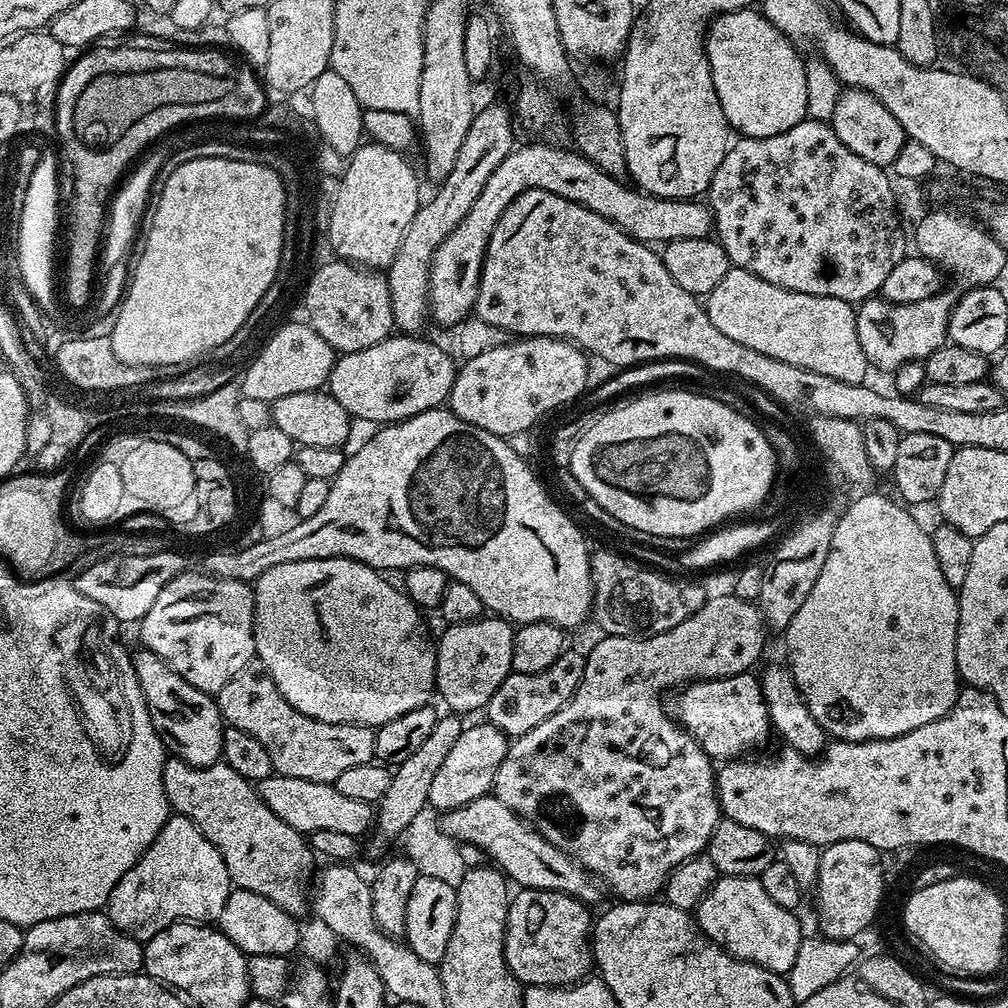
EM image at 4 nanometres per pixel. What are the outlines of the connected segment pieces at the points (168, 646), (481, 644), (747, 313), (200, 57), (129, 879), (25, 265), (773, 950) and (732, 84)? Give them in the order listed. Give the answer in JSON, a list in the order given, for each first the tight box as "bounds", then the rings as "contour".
[{"bounds":[138,570,256,694],"contour":[[[185,570],[162,586],[154,606],[138,621],[141,645],[166,662],[170,670],[182,674],[190,686],[215,694],[234,674],[245,671],[256,656],[255,613],[256,594],[251,583],[218,580],[200,570]]]},{"bounds":[436,614,514,714],"contour":[[[488,614],[479,620],[450,624],[443,629],[436,649],[436,692],[444,699],[449,713],[465,714],[487,709],[494,690],[512,673],[514,658],[513,625],[509,621]]]},{"bounds":[706,267,870,384],"contour":[[[729,267],[726,278],[722,278],[722,282],[718,282],[718,286],[714,286],[706,298],[706,307],[710,322],[714,322],[714,326],[726,334],[726,338],[734,338],[734,342],[742,342],[742,346],[750,346],[750,350],[758,350],[770,358],[778,358],[790,366],[798,366],[814,374],[838,378],[838,382],[863,384],[869,379],[870,365],[866,354],[862,354],[862,342],[858,342],[856,308],[849,301],[798,294],[782,286],[774,286],[741,268]]]},{"bounds":[54,42,234,140],"contour":[[[104,42],[99,46],[92,46],[81,51],[77,55],[80,57],[73,64],[71,61],[65,67],[64,77],[60,79],[60,85],[56,87],[54,97],[55,131],[60,134],[61,139],[67,140],[72,135],[70,121],[72,105],[75,104],[80,89],[84,88],[84,85],[93,76],[96,76],[96,73],[145,72],[146,70],[158,70],[159,68],[177,68],[178,70],[198,70],[198,74],[226,76],[234,68],[234,65],[232,66],[231,62],[216,48],[169,48],[169,46],[163,46],[158,50],[144,50],[141,47],[132,46],[129,42],[112,43],[116,42]]]},{"bounds":[106,814,234,942],"contour":[[[179,814],[169,815],[158,838],[142,854],[142,858],[114,886],[108,896],[106,914],[119,932],[147,942],[166,926],[177,922],[216,922],[226,906],[226,898],[234,891],[222,854],[206,842],[202,830]]]},{"bounds":[14,145,60,317],"contour":[[[43,145],[34,172],[28,180],[28,186],[23,188],[19,201],[20,214],[17,219],[18,231],[14,239],[14,256],[18,262],[20,274],[19,283],[25,293],[34,300],[41,313],[48,317],[56,310],[56,298],[54,296],[54,250],[56,248],[56,230],[58,228],[58,214],[60,218],[60,200],[58,204],[58,158],[55,152]]]},{"bounds":[694,875,802,974],"contour":[[[717,875],[714,886],[695,908],[694,915],[696,925],[734,958],[781,974],[788,973],[790,966],[794,966],[794,958],[798,958],[802,931],[797,913],[773,902],[759,876]]]},{"bounds":[704,8,808,138],"contour":[[[743,8],[737,12],[725,12],[724,15],[716,17],[711,24],[708,25],[708,35],[704,45],[708,51],[708,61],[710,62],[710,70],[714,78],[714,90],[718,90],[718,102],[722,102],[722,114],[726,114],[726,122],[729,129],[733,133],[739,134],[741,137],[747,138],[770,138],[774,134],[782,134],[786,130],[790,130],[794,126],[798,126],[808,116],[806,110],[806,63],[805,57],[800,57],[797,45],[786,38],[786,34],[782,34],[782,30],[778,30],[765,18],[763,11],[753,10],[752,8]]]}]

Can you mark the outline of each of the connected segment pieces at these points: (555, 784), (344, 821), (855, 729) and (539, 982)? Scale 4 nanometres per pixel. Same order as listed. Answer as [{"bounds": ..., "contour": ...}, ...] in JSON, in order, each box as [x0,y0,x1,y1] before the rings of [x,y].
[{"bounds":[494,594,766,901],"contour":[[[725,594],[725,596],[709,595],[704,601],[702,610],[698,610],[693,616],[686,618],[686,622],[678,622],[678,626],[662,634],[600,638],[600,641],[586,652],[584,677],[578,690],[570,698],[570,702],[566,702],[566,706],[562,706],[558,714],[550,714],[546,722],[541,722],[538,726],[534,726],[534,730],[515,737],[509,743],[506,758],[502,758],[502,766],[498,766],[494,795],[512,808],[524,823],[541,835],[546,842],[552,843],[563,854],[580,864],[585,871],[592,873],[607,891],[609,888],[616,895],[616,898],[625,901],[655,897],[667,884],[668,875],[677,866],[686,862],[691,856],[701,855],[707,849],[708,840],[722,818],[720,799],[716,797],[714,761],[704,753],[702,746],[698,746],[696,739],[676,723],[665,701],[664,704],[660,701],[660,692],[671,693],[685,684],[695,684],[698,680],[717,680],[755,669],[756,659],[764,652],[764,632],[766,633],[764,616],[753,601]]]},{"bounds":[256,774,374,838],"contour":[[[273,774],[270,778],[262,778],[256,784],[256,792],[286,822],[286,826],[294,826],[294,830],[311,834],[314,830],[339,830],[341,834],[350,834],[357,838],[363,837],[363,832],[367,833],[374,824],[374,808],[369,801],[350,798],[346,794],[341,794],[335,784],[323,784],[322,782],[306,782],[306,778],[290,778],[289,776],[277,776]]]},{"bounds":[782,492,962,740],"contour":[[[868,492],[865,496],[858,497],[849,506],[848,512],[839,513],[834,538],[826,554],[826,563],[822,566],[822,574],[818,574],[814,590],[810,590],[806,602],[802,602],[798,614],[790,618],[790,626],[782,636],[785,646],[788,647],[786,666],[791,670],[794,682],[806,706],[810,708],[810,714],[814,716],[814,722],[818,722],[818,726],[822,726],[822,730],[832,740],[885,740],[905,736],[910,734],[910,730],[918,730],[918,726],[926,726],[926,722],[934,722],[934,718],[942,718],[942,714],[946,714],[954,706],[956,695],[962,690],[962,681],[956,670],[956,635],[960,617],[957,589],[951,588],[946,578],[942,578],[942,570],[938,570],[938,558],[934,558],[932,538],[926,528],[924,532],[923,526],[908,513],[911,511],[889,496]]]},{"bounds":[504,887,593,988],"contour":[[[521,887],[508,902],[508,917],[504,931],[504,957],[506,966],[521,985],[534,988],[558,988],[578,984],[593,971],[592,926],[593,913],[588,913],[589,905],[562,892],[550,889]]]}]

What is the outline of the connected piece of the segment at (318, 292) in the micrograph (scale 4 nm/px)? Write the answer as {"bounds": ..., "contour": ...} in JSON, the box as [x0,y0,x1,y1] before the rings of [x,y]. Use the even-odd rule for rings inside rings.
{"bounds":[304,258,394,354],"contour":[[[332,258],[309,278],[304,288],[304,312],[306,322],[340,354],[366,350],[394,332],[387,279],[379,271],[339,258]]]}

